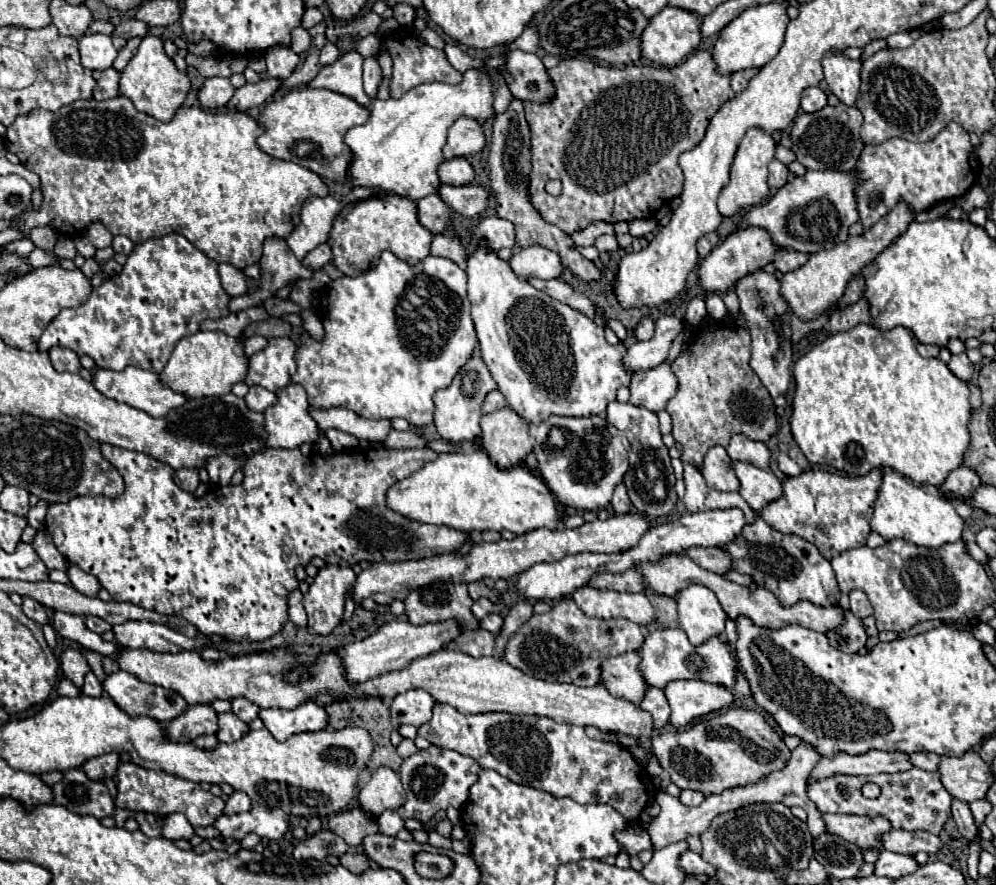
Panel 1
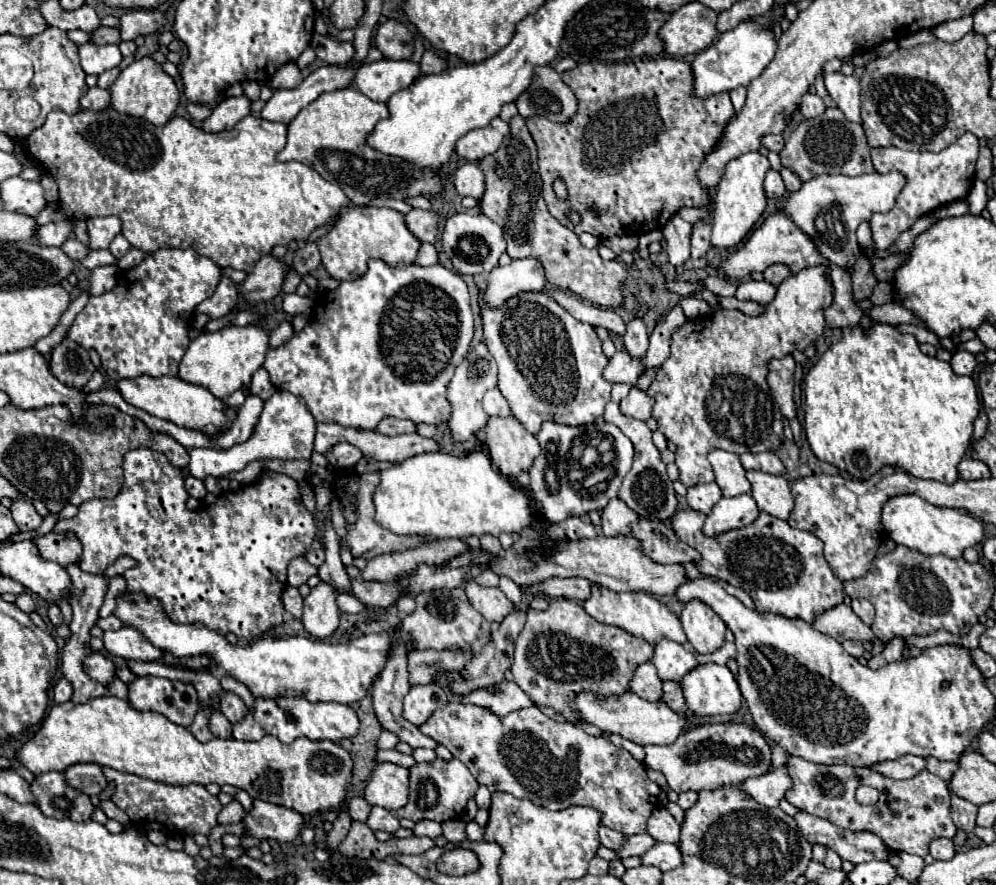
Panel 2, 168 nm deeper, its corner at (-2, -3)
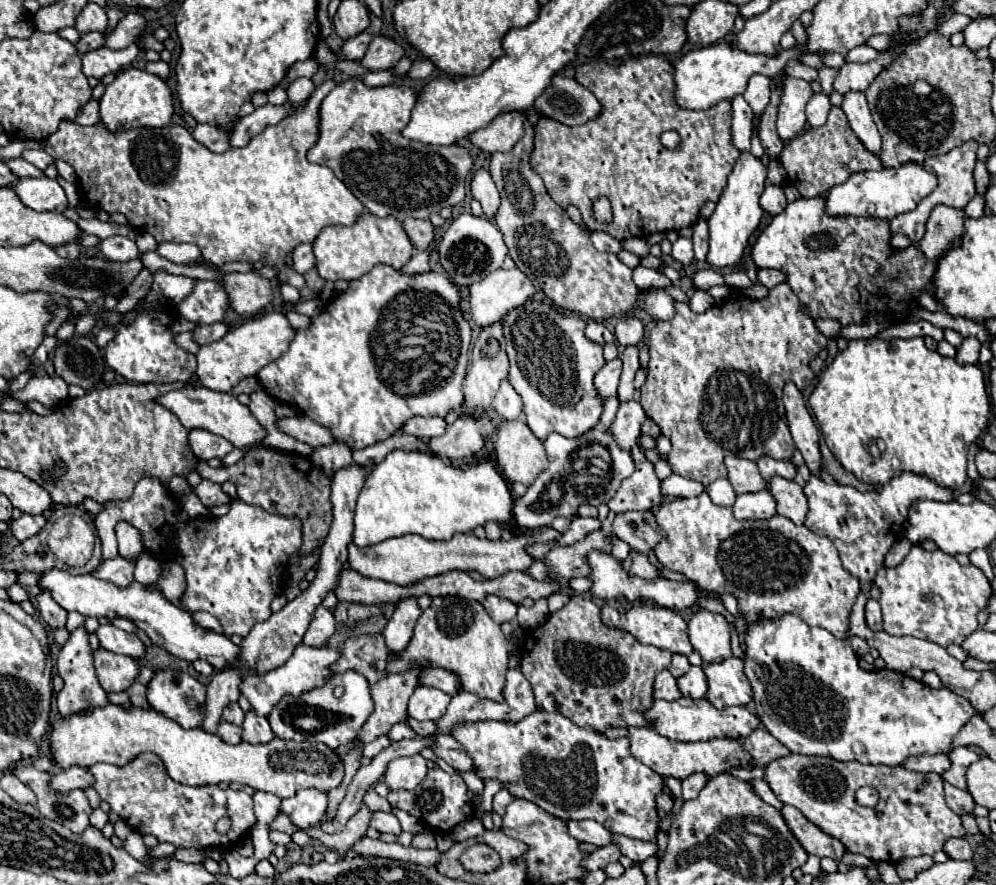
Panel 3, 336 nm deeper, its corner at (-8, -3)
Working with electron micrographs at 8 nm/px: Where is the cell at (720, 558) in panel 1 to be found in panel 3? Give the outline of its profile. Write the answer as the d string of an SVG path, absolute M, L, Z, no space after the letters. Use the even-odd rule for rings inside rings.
M651 511L621 513L613 521L613 533L625 541L631 551L649 555L665 539L665 531L659 527Z

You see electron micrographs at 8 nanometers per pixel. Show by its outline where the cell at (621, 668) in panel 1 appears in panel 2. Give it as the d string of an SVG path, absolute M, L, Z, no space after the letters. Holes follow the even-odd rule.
M651 661L639 665L635 671L635 677L631 679L631 691L637 693L639 697L647 699L647 701L659 701L661 699L661 695L663 695L661 685L663 685L663 681L659 679L657 669Z

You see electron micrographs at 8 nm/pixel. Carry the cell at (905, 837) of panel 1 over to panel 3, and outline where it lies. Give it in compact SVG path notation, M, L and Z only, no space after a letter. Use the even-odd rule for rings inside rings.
M949 839L943 847L943 851L951 859L973 859L973 851L965 839Z

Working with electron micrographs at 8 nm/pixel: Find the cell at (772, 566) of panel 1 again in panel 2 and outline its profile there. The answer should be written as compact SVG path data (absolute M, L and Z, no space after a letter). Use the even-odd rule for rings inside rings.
M679 509L671 517L671 527L683 543L699 551L701 559L695 561L695 567L701 575L723 579L725 583L743 589L747 595L753 581L755 587L751 597L757 611L799 617L813 623L821 613L843 603L843 583L825 561L823 541L819 541L815 535L793 529L787 521L771 517L769 513L761 513L751 525L731 529L719 537L703 535L703 521L705 513L695 509Z

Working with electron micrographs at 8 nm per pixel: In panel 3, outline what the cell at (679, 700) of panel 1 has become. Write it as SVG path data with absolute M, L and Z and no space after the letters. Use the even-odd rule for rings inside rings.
M729 657L721 663L709 663L703 667L707 677L707 693L705 699L717 707L725 709L731 705L747 705L753 695L749 681L743 675L743 659Z

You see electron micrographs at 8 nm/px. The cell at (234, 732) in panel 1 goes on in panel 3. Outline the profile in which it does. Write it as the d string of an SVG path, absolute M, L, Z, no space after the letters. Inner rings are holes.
M255 711L245 713L245 721L243 721L243 741L247 743L267 743L275 737L275 733L269 727L269 721L265 717L259 717Z

